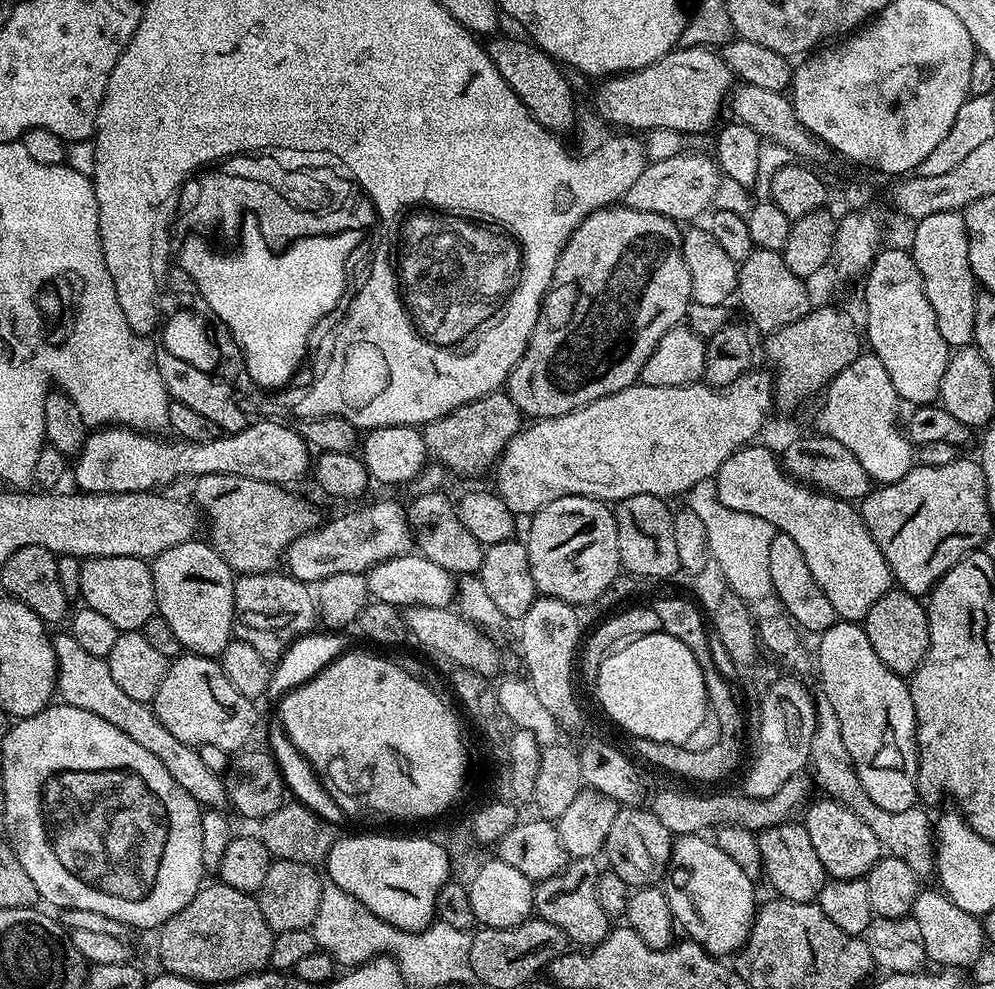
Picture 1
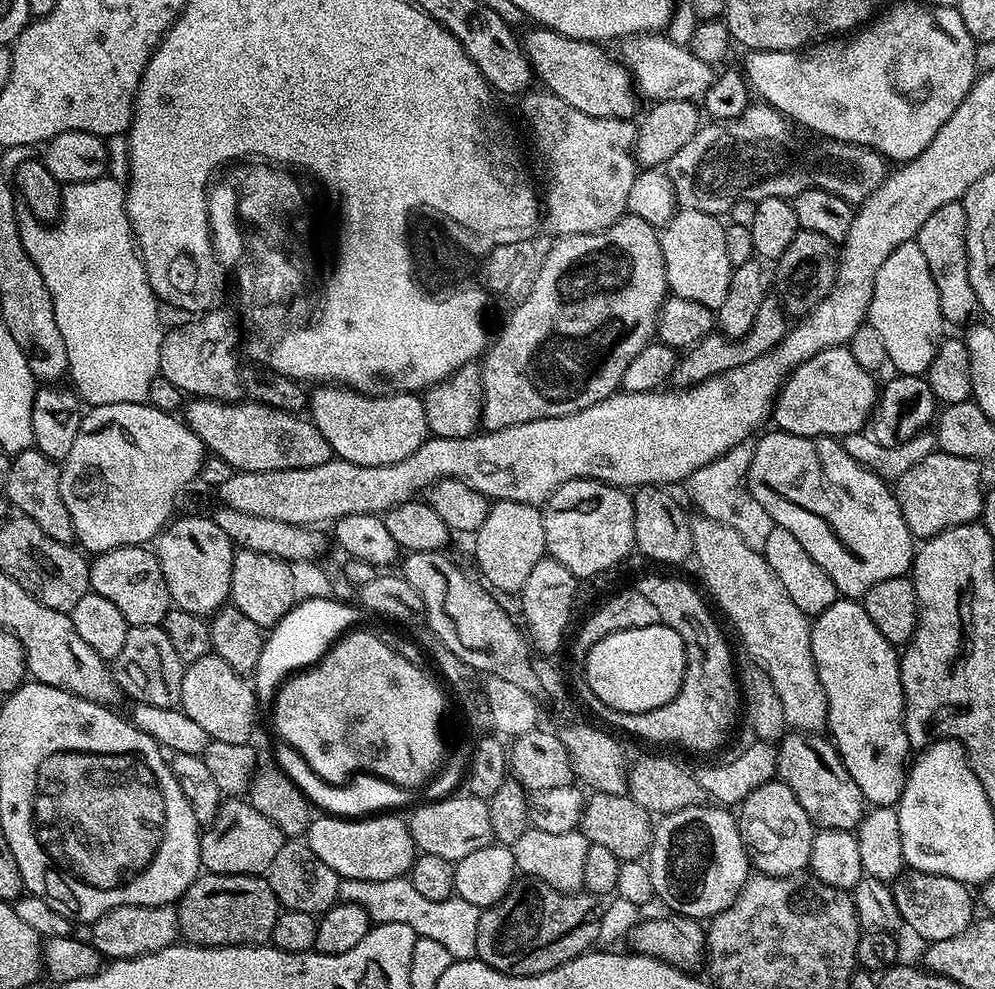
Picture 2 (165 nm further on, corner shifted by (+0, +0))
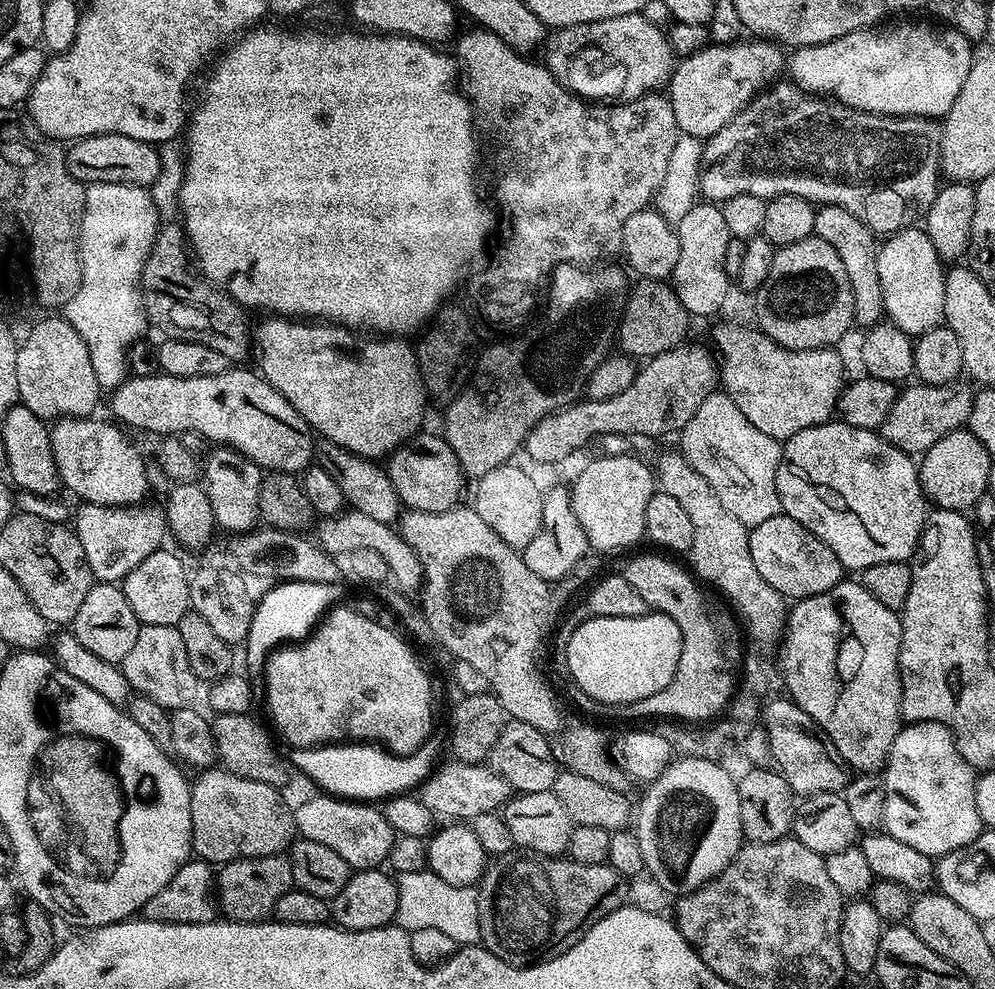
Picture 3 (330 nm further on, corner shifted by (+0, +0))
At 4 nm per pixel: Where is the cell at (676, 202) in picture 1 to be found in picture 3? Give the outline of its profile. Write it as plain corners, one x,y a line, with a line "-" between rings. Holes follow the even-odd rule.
791,82
779,84
772,86
777,86
777,88
769,87
767,90
753,96
752,100
736,113
735,118
730,123
722,126
722,130
718,130
718,134
707,137
700,154
698,179
698,192
705,201
727,202
733,200
736,196
759,196
761,200
767,202
773,196
794,194
798,198
811,200
817,205
837,204
842,206
846,210
850,210
850,214
854,214
854,218
858,218
864,224
867,224
868,229
874,234
881,234
880,232
891,234
899,232
901,228
911,228
921,217
928,213
938,191
936,179
941,179
942,176
940,171
942,127
935,119
926,116
879,116
873,112
848,108
839,102
825,102
823,99
805,94

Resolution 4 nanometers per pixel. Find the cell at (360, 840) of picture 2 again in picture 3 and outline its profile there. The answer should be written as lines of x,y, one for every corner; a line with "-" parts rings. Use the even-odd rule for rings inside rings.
315,794
300,805
295,805
294,819
297,833
303,839
322,842
330,846
334,854
346,858
354,870
380,868
392,849
394,833
390,822
386,822
383,811
368,802
353,802
327,794

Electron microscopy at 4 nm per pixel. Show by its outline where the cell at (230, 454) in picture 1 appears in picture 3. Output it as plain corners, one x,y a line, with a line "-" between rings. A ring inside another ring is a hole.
87,502
79,505
81,508
76,512
76,524
74,523
74,531
78,542
82,542
82,550
86,554
86,562
90,566
93,577
97,581
105,584
116,584
123,581
126,574
130,574
130,570
134,570
134,566
138,566
138,562
142,562
142,558
150,558
150,554
161,551
160,544
166,540
166,524
163,519
157,518
158,512
152,508
142,508
143,506
119,506
117,508
107,508
101,504
89,504

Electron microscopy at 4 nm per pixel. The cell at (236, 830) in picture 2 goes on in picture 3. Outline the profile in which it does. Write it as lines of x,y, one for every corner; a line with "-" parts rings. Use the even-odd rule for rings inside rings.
223,766
203,769
190,784
192,850
212,866
242,858
279,856
289,851
297,835
293,809
283,800
281,789
254,782
229,772

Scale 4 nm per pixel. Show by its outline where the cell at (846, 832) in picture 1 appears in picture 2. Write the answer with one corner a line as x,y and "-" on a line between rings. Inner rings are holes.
785,731
776,748
776,776
794,790
802,810
806,810
817,829
855,830
860,825
866,811
864,795
827,735

